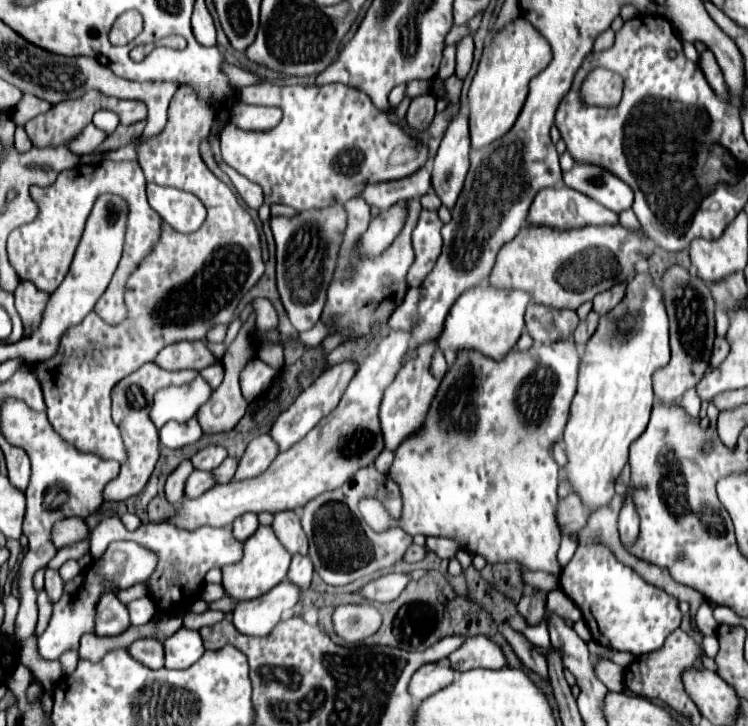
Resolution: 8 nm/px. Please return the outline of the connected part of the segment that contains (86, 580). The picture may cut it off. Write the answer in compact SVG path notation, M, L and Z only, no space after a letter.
M92 568L84 570L84 574L78 574L70 584L64 586L64 594L54 606L48 628L38 636L38 654L44 660L58 660L64 650L78 648L78 640L82 634L92 632L94 610L96 610L96 602L100 600L100 594L104 594L104 590L96 586L96 574L92 574Z

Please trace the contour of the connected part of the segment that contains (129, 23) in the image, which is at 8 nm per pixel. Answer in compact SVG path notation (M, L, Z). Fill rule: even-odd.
M138 10L124 12L110 30L110 42L112 44L128 44L128 40L134 40L142 30L142 14Z

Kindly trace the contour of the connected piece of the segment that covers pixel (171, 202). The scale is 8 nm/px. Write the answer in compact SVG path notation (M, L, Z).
M148 184L148 202L150 206L166 220L174 230L180 230L184 234L196 232L204 218L206 210L204 204L194 196L178 188L168 188L168 186L158 186L158 184Z

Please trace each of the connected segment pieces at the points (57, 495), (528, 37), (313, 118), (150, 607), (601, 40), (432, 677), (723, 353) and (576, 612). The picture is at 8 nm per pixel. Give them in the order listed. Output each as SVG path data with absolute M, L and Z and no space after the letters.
M10 400L4 404L2 412L2 430L8 442L14 446L20 446L28 452L32 462L32 480L26 490L26 516L24 516L24 534L28 536L28 552L20 566L20 610L16 616L16 638L20 642L36 642L34 628L30 630L30 624L36 626L36 592L32 588L32 576L38 568L46 566L56 554L56 548L50 542L48 530L52 528L52 522L70 518L76 514L84 514L84 518L92 512L96 512L102 504L102 490L104 486L116 478L120 472L120 464L116 460L104 460L90 452L80 452L72 444L68 444L56 430L50 426L46 414L36 414L34 410L28 410L24 402Z
M518 16L512 24L500 30L478 64L478 72L472 80L468 100L470 100L470 140L472 150L480 150L494 140L502 138L516 122L524 100L528 96L528 82L542 72L552 60L552 50L540 32Z
M262 82L240 90L246 102L246 90L260 90L258 102L282 108L284 118L268 134L244 132L228 124L220 132L222 158L242 176L262 186L266 202L260 208L262 222L270 218L270 204L286 204L296 210L346 204L372 182L388 182L416 172L426 162L426 154L404 164L392 164L390 156L408 136L380 112L368 94L344 84L326 86L276 86Z
M148 596L132 600L130 604L126 604L126 608L128 608L128 614L130 614L130 624L132 626L148 624L154 618L154 612L156 612L156 606Z
M608 28L604 34L600 34L598 38L596 38L596 42L594 42L594 50L598 52L598 50L606 50L606 48L610 48L614 44L614 32Z
M448 660L424 664L412 676L408 692L416 702L422 702L424 698L430 698L438 690L450 686L454 682L454 678L456 678L456 670L448 664Z
M726 336L716 337L716 342L714 342L714 354L712 354L712 364L718 366L730 352L730 342Z
M561 589L550 591L547 596L547 603L547 609L550 612L557 613L560 617L570 617L570 620L575 621L582 619L580 609Z

